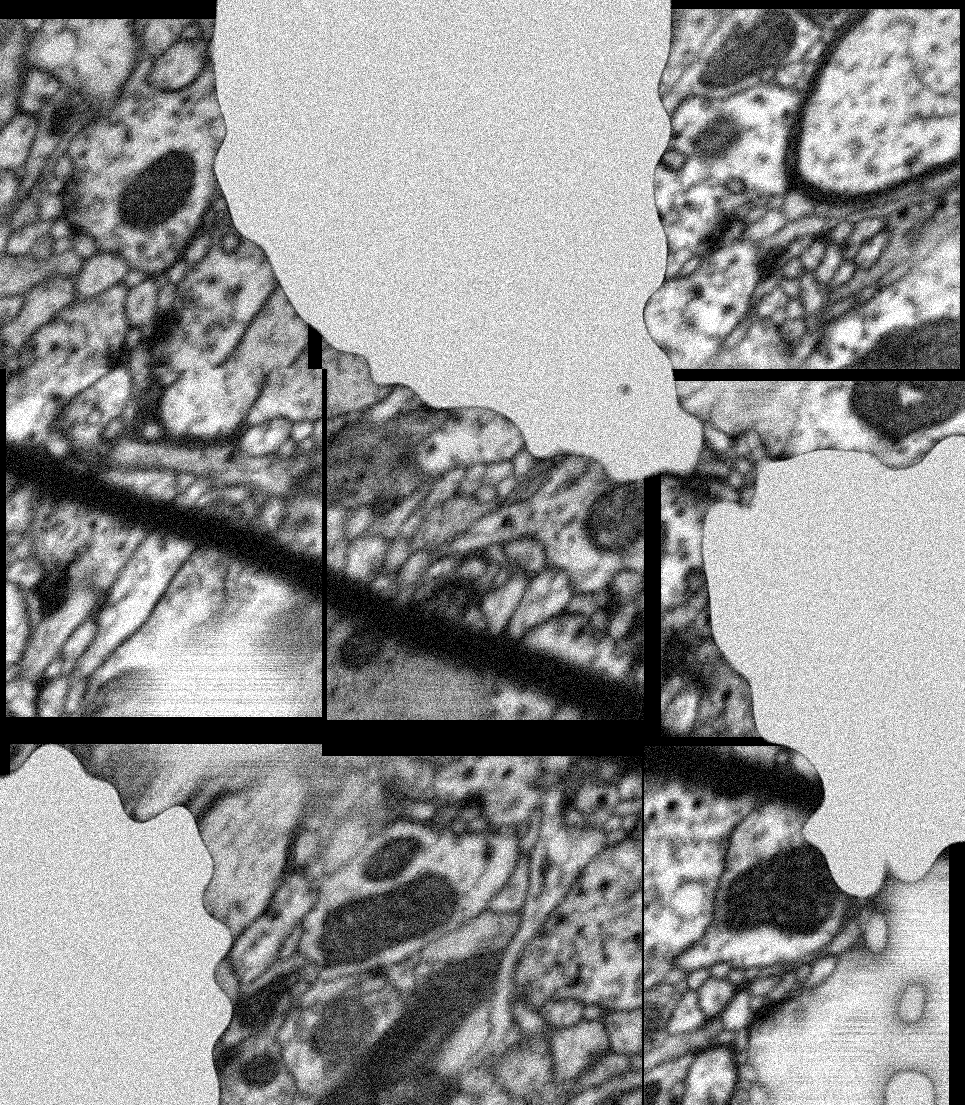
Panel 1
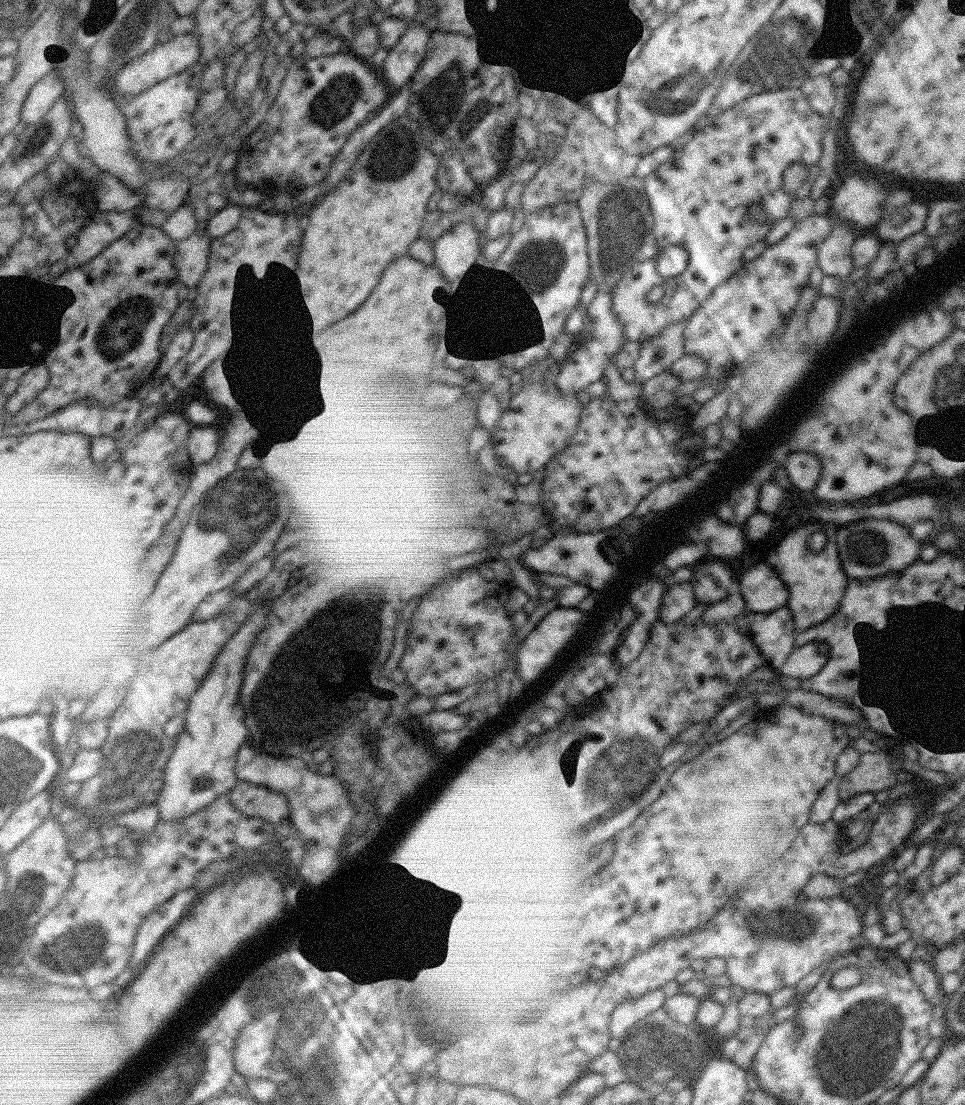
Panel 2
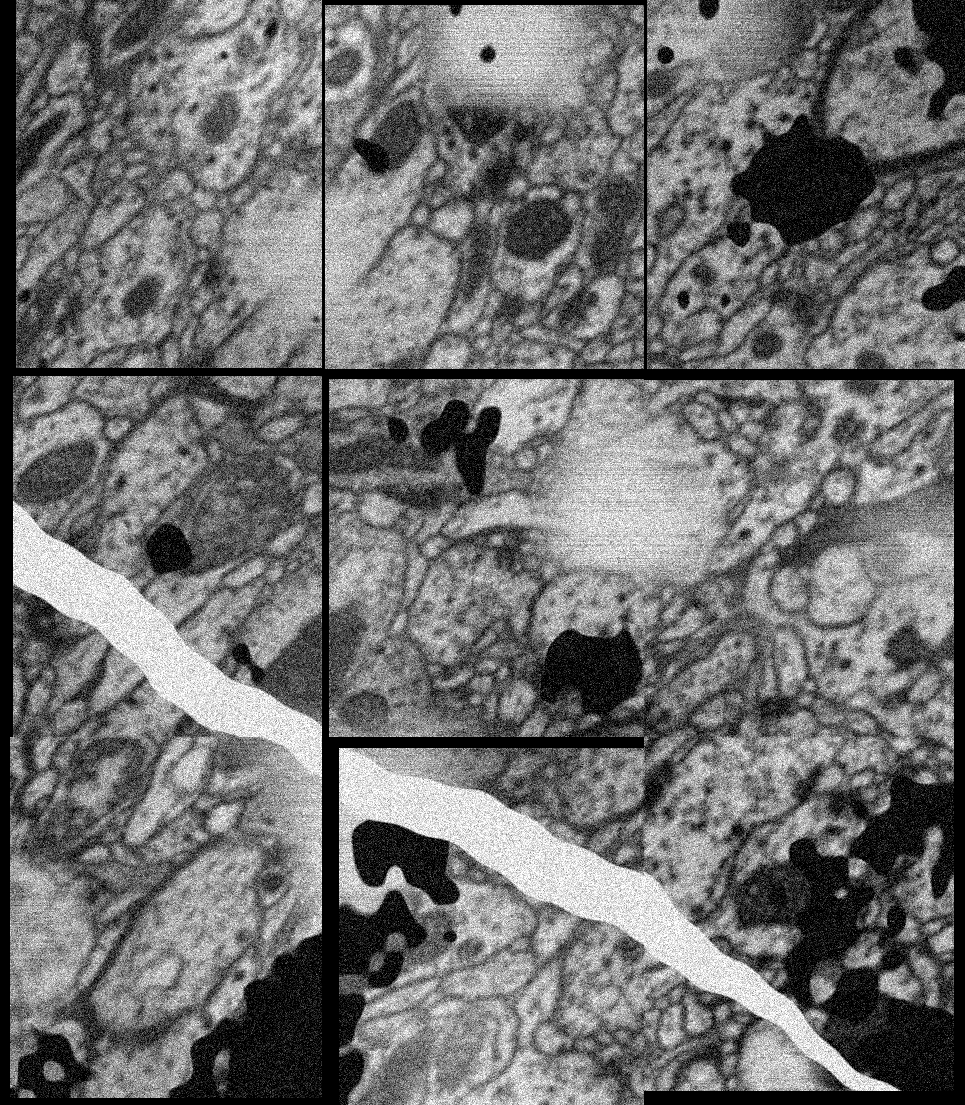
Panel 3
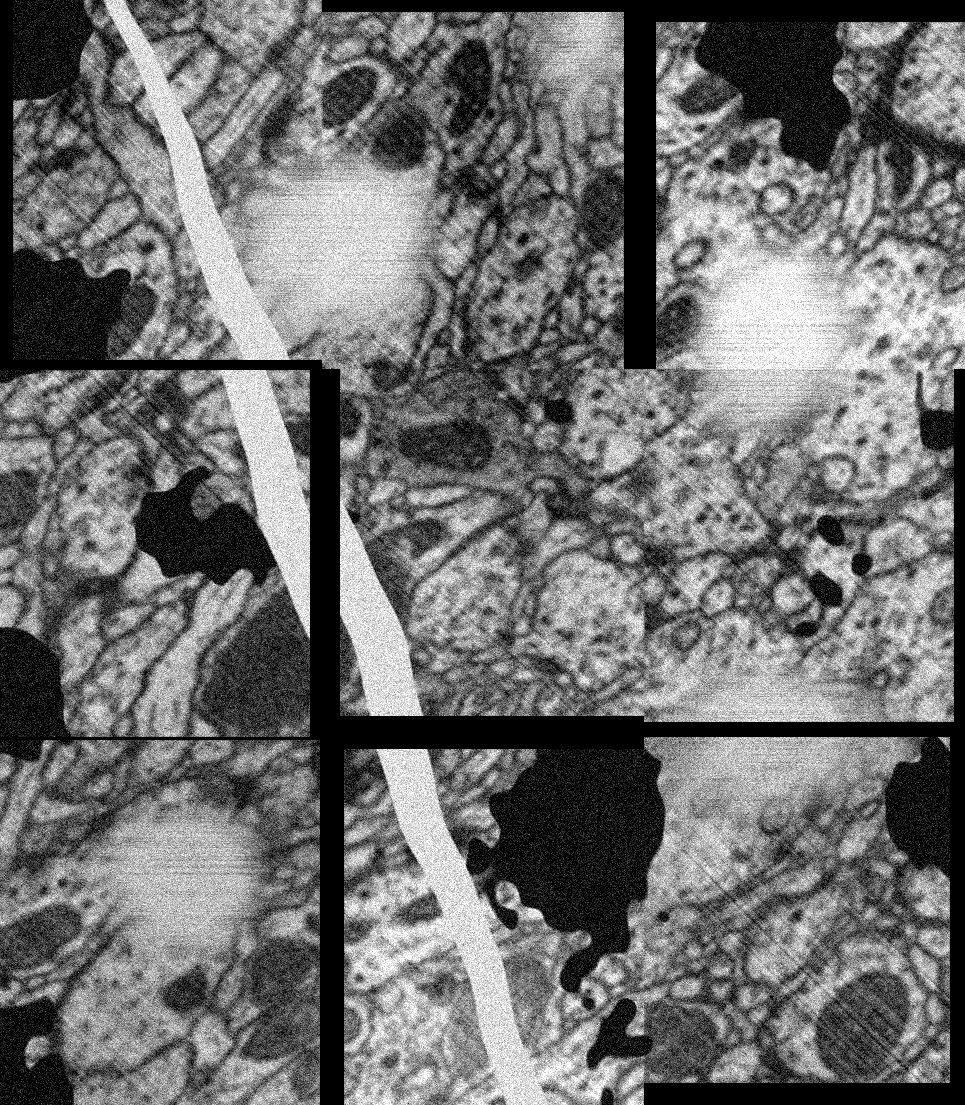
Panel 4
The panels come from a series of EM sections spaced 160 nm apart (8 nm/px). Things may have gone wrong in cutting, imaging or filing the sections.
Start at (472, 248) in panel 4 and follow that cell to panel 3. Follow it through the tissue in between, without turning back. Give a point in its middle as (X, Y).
(451, 222)

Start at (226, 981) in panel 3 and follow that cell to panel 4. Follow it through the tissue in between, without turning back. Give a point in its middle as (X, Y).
(210, 1041)

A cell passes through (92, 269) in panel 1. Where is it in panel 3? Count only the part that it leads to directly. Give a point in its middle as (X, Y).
(176, 183)

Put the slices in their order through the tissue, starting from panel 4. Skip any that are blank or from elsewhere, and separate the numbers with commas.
4, 2, 3, 1

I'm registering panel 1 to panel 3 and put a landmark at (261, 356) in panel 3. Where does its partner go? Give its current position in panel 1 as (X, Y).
(229, 381)

